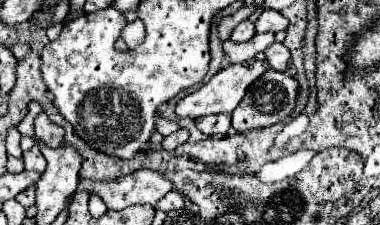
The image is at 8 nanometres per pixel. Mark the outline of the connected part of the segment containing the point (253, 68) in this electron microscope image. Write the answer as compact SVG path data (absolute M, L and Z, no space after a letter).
M249 60L249 62L243 62L243 64L231 64L231 66L223 68L223 70L219 70L199 90L195 90L193 94L187 94L185 98L181 98L179 104L177 104L177 108L175 108L175 112L177 112L177 116L189 116L193 120L197 120L201 116L207 116L207 114L221 114L221 112L231 114L237 108L237 104L243 100L247 88L259 76L263 76L267 70L269 70L269 66L265 62L261 62L261 60Z

